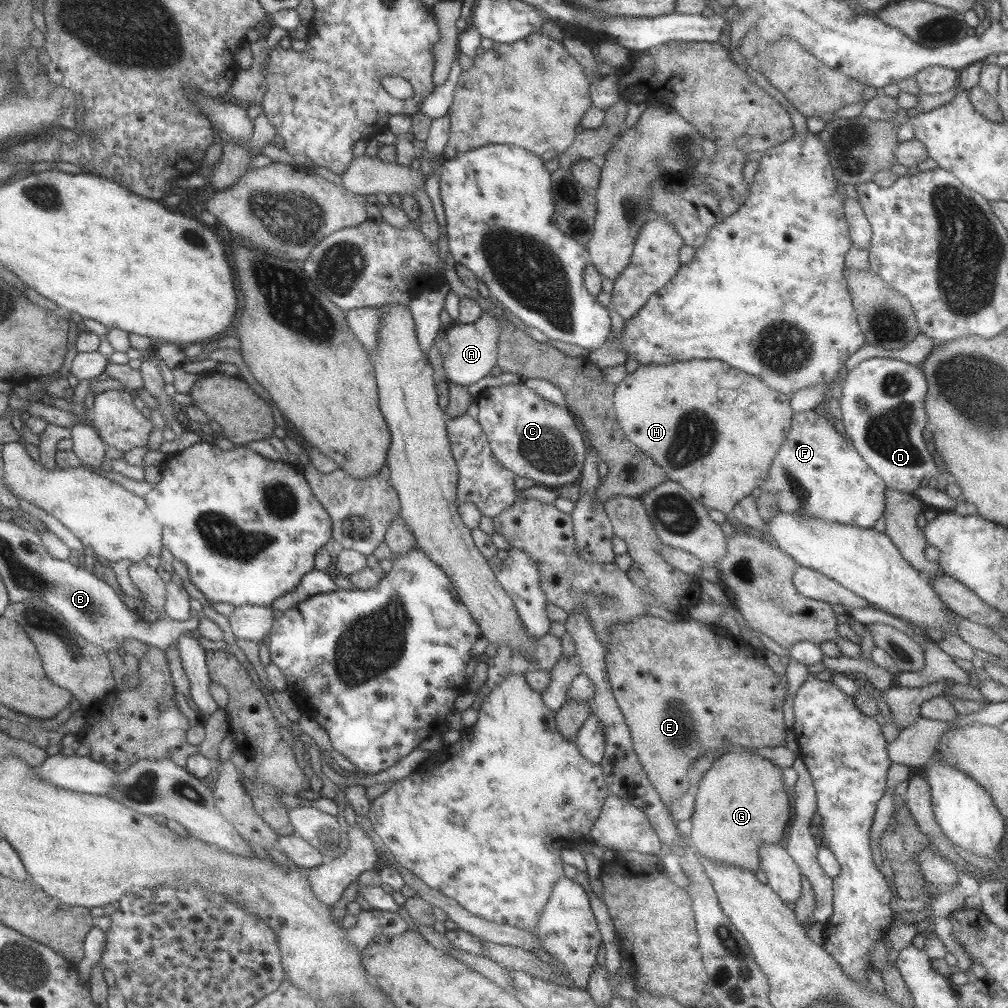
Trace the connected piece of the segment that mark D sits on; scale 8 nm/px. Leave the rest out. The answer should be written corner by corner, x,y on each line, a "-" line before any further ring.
873,357
860,361
846,372
841,400
838,402
845,434
849,436
859,456
871,470
875,471
876,476
883,480
886,488
910,495
920,484
925,484
925,480
935,480
937,489
942,491
951,482
949,472
935,465
933,456
929,454
925,446
922,434
927,422
923,406
925,394
927,394
927,381
918,365
912,365
897,358

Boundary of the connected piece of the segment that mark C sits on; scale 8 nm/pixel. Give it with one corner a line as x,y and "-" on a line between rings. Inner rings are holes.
523,382
481,389
475,402
478,407
477,422
482,426
493,456
517,477
527,478
547,488
560,488
580,479
586,448
581,432
573,423
572,413
563,405
555,405
537,396

